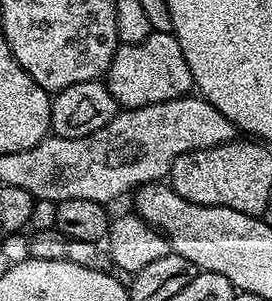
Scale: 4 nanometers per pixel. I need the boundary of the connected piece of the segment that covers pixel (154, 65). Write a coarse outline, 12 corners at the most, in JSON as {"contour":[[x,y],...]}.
{"contour":[[169,31],[119,46],[104,82],[122,109],[194,87]]}

